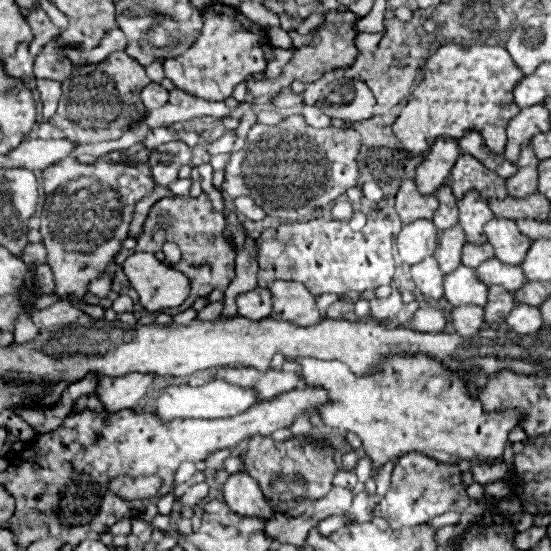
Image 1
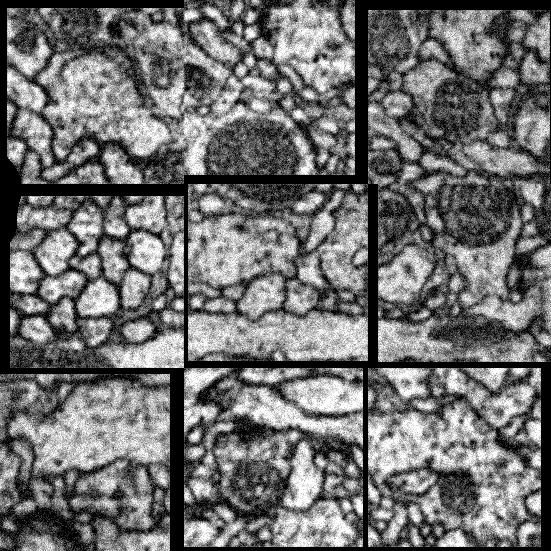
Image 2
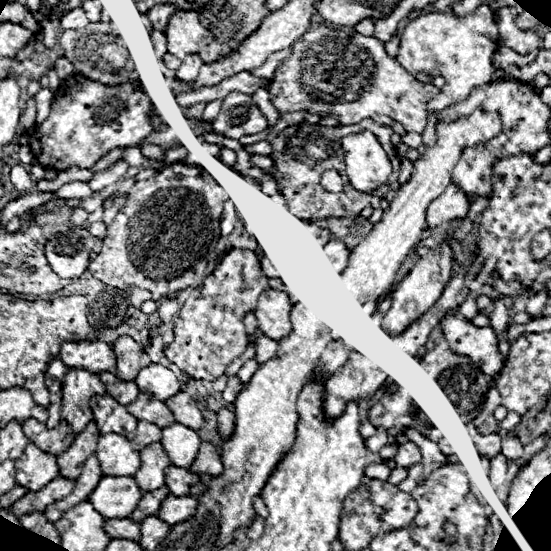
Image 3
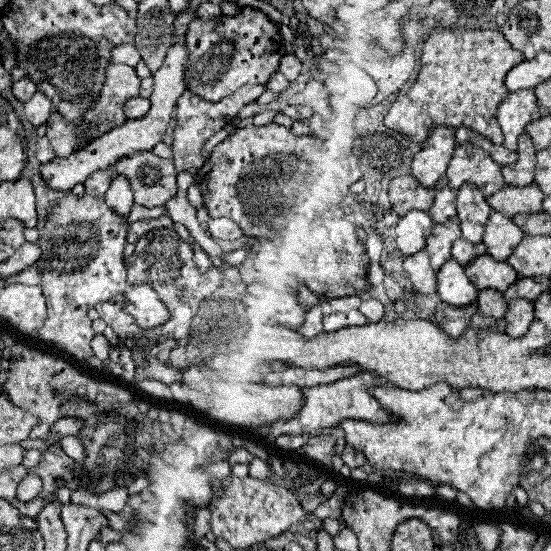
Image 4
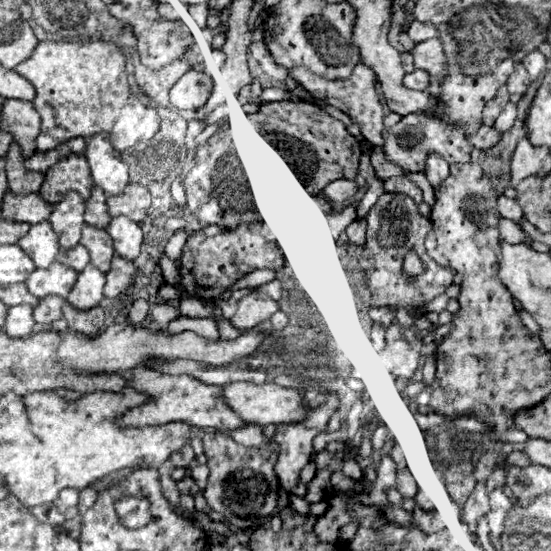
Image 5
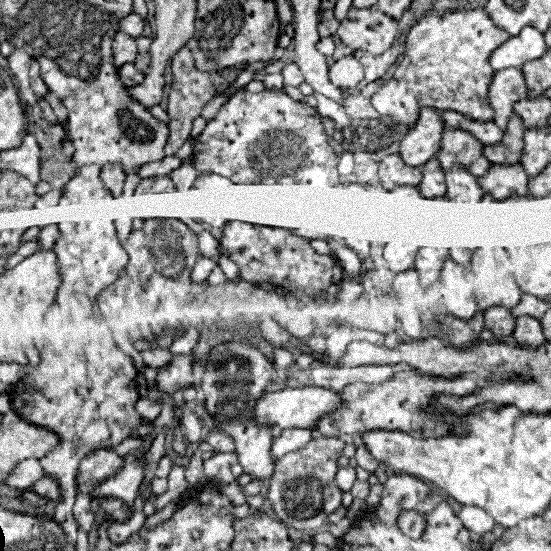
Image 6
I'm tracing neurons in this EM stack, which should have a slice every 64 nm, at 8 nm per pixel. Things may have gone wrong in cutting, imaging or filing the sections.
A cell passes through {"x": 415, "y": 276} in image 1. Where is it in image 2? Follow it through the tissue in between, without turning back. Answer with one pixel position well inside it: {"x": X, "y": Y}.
{"x": 134, "y": 286}

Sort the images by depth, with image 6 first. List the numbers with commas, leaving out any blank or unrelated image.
6, 5, 4, 3, 2, 1

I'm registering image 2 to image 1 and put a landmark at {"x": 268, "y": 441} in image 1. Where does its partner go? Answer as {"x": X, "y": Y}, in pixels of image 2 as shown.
{"x": 277, "y": 436}

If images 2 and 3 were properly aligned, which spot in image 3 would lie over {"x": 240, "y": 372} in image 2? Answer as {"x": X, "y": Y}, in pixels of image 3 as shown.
{"x": 334, "y": 361}

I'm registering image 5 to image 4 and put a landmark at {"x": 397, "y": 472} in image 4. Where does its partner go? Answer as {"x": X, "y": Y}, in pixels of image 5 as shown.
{"x": 137, "y": 472}

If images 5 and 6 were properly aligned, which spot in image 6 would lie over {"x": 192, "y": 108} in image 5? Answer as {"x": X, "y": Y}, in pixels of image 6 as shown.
{"x": 344, "y": 91}

